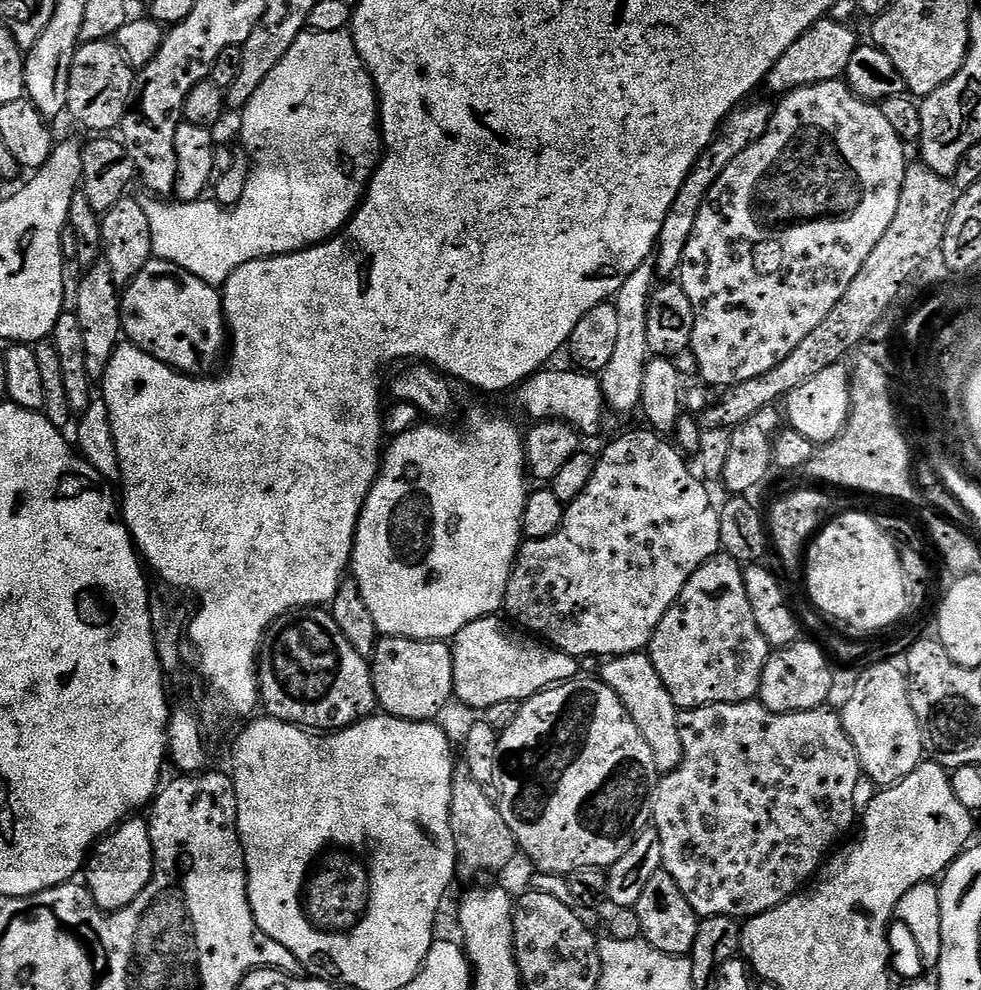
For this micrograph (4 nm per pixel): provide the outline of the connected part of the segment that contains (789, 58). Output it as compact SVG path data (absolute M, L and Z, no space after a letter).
M829 18L810 26L810 30L806 30L806 34L802 34L802 38L798 38L798 42L794 42L794 46L790 46L790 50L786 50L782 58L778 58L778 62L770 70L766 88L772 92L787 94L796 88L805 88L808 84L841 79L846 65L850 63L850 54L854 54L858 43L858 37L852 27L851 23Z

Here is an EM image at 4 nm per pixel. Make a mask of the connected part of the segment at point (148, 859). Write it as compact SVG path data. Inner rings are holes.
M129 818L113 828L107 836L96 841L87 861L86 887L92 893L94 902L104 912L116 912L120 908L129 908L142 894L152 877L152 865L156 863L154 850L150 842L150 830L147 819Z

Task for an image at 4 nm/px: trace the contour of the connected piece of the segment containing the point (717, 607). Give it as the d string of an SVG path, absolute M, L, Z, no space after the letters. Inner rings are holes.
M717 554L700 565L657 626L650 655L677 709L757 699L770 649L762 630L758 630L758 622L754 622L750 598L746 598L741 561Z

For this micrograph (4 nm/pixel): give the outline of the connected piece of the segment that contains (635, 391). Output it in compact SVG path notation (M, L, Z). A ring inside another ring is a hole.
M645 262L638 266L622 282L616 291L614 303L618 310L618 342L614 346L614 354L610 362L598 373L604 403L609 409L616 412L636 412L642 398L642 374L646 374L646 366L650 359L648 343L646 342L646 318L648 317L648 301L652 299L654 283L657 279L656 265Z

